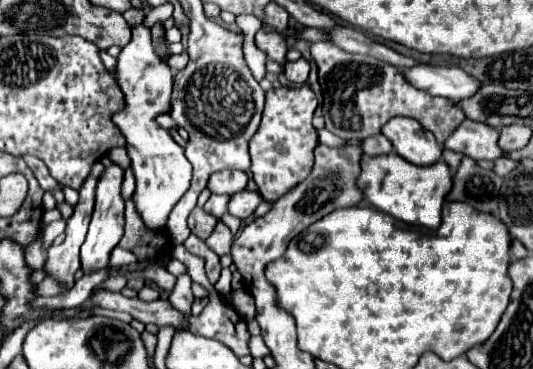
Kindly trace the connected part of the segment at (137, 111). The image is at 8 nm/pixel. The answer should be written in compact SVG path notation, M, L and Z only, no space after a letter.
M137 25L131 41L121 49L115 65L115 81L125 97L125 109L117 111L111 121L125 137L125 149L137 179L137 189L133 193L137 211L149 229L165 229L173 205L189 189L191 163L183 155L183 149L173 141L171 133L155 123L159 113L171 111L173 71L155 55L147 25Z

